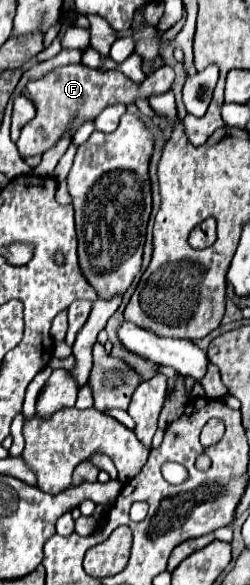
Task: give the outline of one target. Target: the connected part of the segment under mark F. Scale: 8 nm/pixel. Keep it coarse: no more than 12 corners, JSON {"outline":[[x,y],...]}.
{"outline":[[65,65],[27,83],[37,115],[17,141],[43,155],[115,103],[171,89],[161,65],[133,83],[117,69]]}

